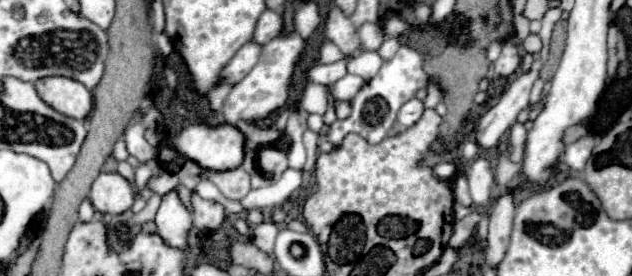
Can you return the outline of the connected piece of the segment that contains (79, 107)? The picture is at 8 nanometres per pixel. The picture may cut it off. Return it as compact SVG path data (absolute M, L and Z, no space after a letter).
M43 77L35 81L39 97L51 105L55 111L73 117L85 119L93 107L93 97L79 81L69 77Z

